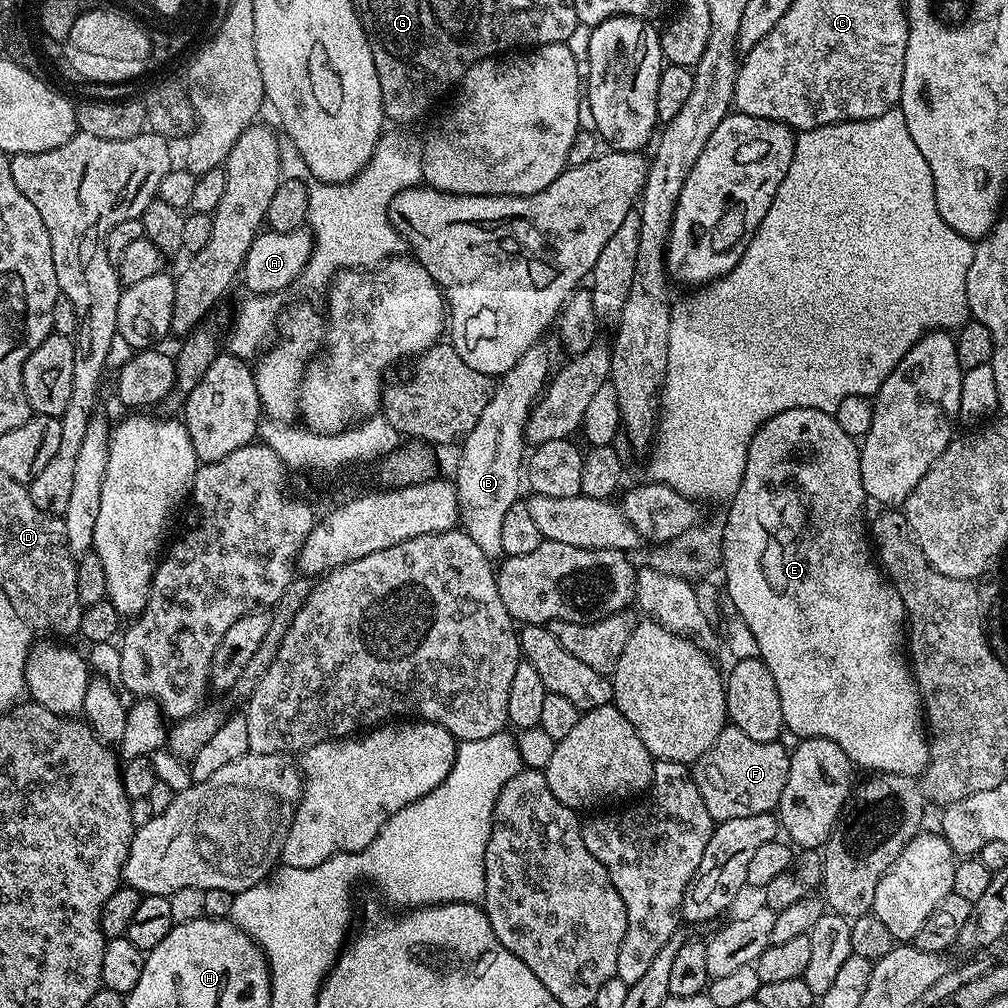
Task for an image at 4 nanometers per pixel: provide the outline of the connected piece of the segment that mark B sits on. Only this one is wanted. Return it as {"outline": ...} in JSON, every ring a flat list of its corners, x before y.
{"outline":[[536,343,510,366,510,370,495,381,496,389,486,402,486,410,482,410,482,418,474,422,474,430,464,437,460,448,460,461,456,464,456,476,454,483,458,502,460,503,460,519,462,530,474,542,478,542,482,554,490,558,499,557,502,553,502,518,506,518,506,510,514,506,520,499,520,484,522,488,522,465,526,460,526,441,524,438,524,424,528,420,529,414,532,413,532,406,536,403,538,397,543,393,549,379,550,368,548,372,548,352,543,348,543,343]]}

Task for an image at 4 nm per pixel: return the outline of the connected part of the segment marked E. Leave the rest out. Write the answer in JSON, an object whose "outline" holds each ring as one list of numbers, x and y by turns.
{"outline":[[791,408,790,410,782,410,777,416,771,416,761,428,754,434,754,438,750,442,750,446,746,450,746,470,742,478,742,486,738,486,735,496,732,497,727,505,728,517,722,520,724,530,724,542,722,545,722,569,724,568,724,584,728,587,728,600,733,604,735,615,740,617,742,622,746,622,746,626,750,626,750,634,754,634,755,640,758,641,758,650,760,651,759,660,770,670,770,674,774,674,774,686,778,686,778,699,782,701,782,718,784,719,784,727,790,733,793,732,796,738,826,738,830,742,837,744,844,751,848,759,852,761,857,769,868,768,869,773,873,772,889,772,890,774,902,774,919,778,923,776,926,766,928,765,928,740,926,739,926,717,922,711,922,701,920,692,916,689,916,681,913,677,910,667,910,660,904,651,906,648,906,624,904,614,904,603,902,598,892,587,891,583,886,582,882,575,881,569,878,567,877,561,874,559,873,549,870,547,870,532,866,527,866,516,864,520,864,504,866,505,866,497,864,487,862,486,862,466,860,465,860,449,857,441,850,435,846,434,846,430,842,430,842,426,838,426,835,415,822,410,814,410,813,408]]}

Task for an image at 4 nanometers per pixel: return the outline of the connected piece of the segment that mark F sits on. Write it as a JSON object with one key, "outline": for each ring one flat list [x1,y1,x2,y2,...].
{"outline":[[725,726,722,734,698,758,691,769,692,781,706,802,713,821,730,818,750,818,750,814,766,814,777,807,782,798,782,786,786,786,786,774,790,774,790,752,780,742,754,742,742,730]]}

